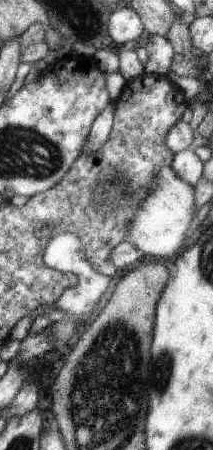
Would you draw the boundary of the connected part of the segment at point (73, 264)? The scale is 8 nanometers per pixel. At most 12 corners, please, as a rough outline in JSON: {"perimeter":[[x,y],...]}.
{"perimeter":[[58,233],[42,260],[75,277],[52,309],[90,315],[110,277],[92,268],[77,234]]}

